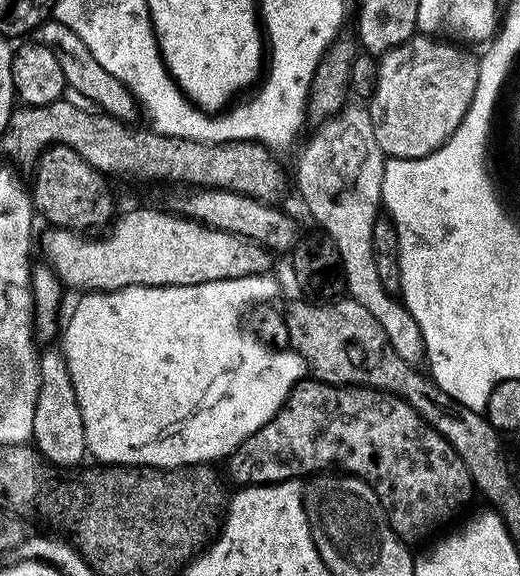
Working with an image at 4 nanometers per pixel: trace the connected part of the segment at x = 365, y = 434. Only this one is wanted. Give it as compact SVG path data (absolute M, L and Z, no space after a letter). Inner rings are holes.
M315 380L300 381L280 411L228 455L226 465L227 481L231 485L233 482L236 488L275 486L278 482L304 480L321 472L343 472L360 478L370 484L392 530L405 544L427 543L433 536L439 535L439 530L451 518L458 517L460 509L474 497L470 472L450 443L426 420L422 420L410 404L382 390L369 390L366 386L331 386Z

